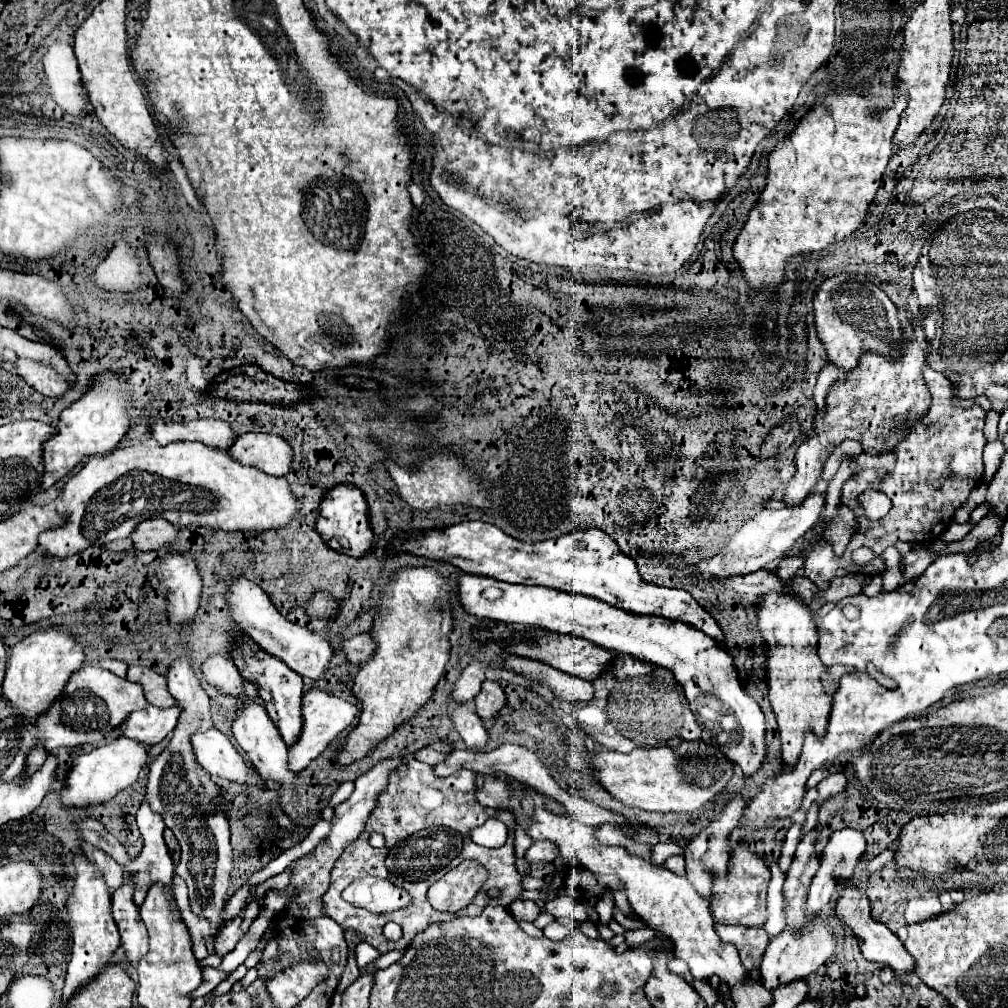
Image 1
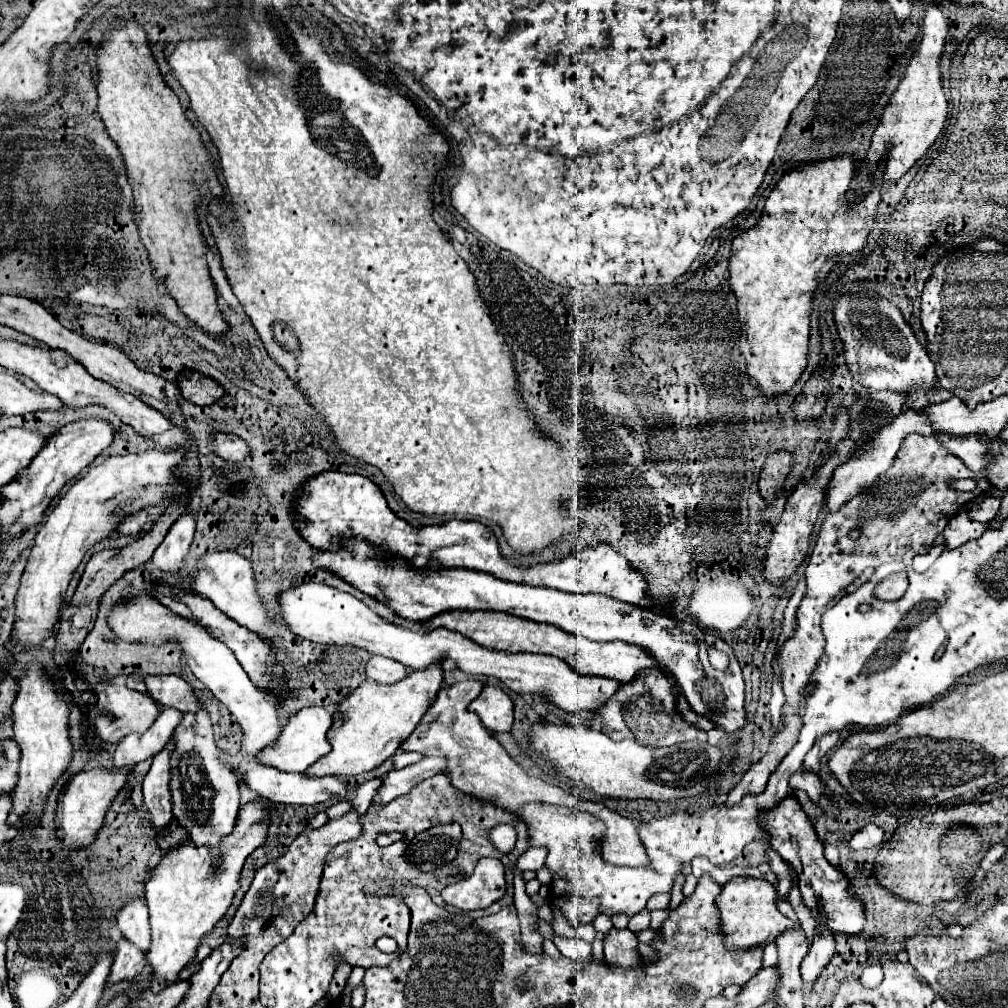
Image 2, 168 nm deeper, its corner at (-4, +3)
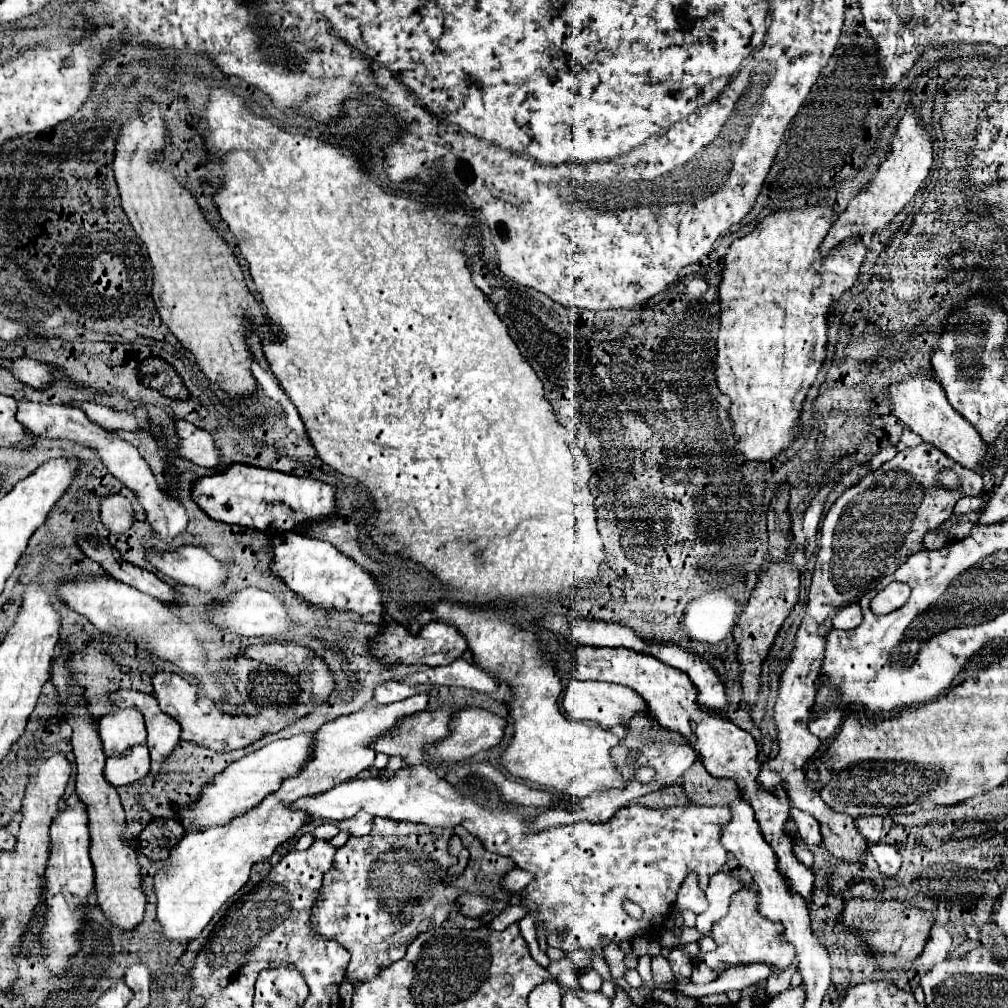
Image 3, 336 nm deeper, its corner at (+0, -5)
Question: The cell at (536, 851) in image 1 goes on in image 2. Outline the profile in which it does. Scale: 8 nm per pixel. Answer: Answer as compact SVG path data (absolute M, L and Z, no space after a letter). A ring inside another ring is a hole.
M534 847L534 849L528 849L526 853L522 853L522 857L518 857L516 867L520 871L538 871L544 865L544 859L546 859L546 849Z

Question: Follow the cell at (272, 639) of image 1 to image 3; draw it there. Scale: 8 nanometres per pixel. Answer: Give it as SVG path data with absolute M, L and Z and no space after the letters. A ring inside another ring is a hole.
M178 547L176 551L166 551L162 555L148 549L146 557L178 585L194 587L200 593L216 593L228 583L228 567L216 557L210 557L202 547Z

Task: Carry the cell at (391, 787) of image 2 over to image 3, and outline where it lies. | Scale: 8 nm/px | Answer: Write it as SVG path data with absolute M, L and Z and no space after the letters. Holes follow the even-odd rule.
M358 813L352 819L338 821L340 829L346 829L350 835L368 835L372 831L372 815L368 813Z

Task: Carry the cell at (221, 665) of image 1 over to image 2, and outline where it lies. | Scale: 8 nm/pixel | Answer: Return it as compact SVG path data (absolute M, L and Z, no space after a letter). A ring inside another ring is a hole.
M140 595L122 603L116 603L108 611L108 627L112 633L128 643L152 643L152 645L164 645L164 643L178 643L182 647L182 653L186 657L186 663L190 671L204 683L204 687L234 713L236 721L240 723L244 731L244 745L242 751L248 755L256 755L266 745L272 745L278 739L278 733L282 731L282 723L276 717L276 705L266 699L266 695L246 677L246 671L242 665L238 665L234 653L218 639L214 639L202 625L192 623L190 619L170 611L164 607L158 599L150 595Z

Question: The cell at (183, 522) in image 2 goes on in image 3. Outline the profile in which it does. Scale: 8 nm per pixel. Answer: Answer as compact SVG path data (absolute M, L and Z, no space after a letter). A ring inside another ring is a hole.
M18 401L18 411L16 411L16 419L22 421L22 425L38 435L46 435L46 437L60 437L60 439L72 439L78 443L84 443L92 449L98 451L102 463L106 465L106 469L118 477L124 485L128 485L132 491L136 491L142 507L146 509L148 521L152 525L152 529L166 541L176 539L188 525L188 515L184 511L184 507L178 501L170 501L158 487L150 467L146 465L146 461L138 455L138 449L126 441L122 441L116 433L110 433L98 425L94 425L92 421L88 421L88 417L74 407L66 407L66 405L44 405L44 403L32 403L32 401Z

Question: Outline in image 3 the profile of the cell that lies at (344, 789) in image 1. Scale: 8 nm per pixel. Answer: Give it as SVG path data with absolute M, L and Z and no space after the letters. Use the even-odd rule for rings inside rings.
M328 821L328 823L322 823L314 829L314 839L332 839L338 835L338 823L334 821Z

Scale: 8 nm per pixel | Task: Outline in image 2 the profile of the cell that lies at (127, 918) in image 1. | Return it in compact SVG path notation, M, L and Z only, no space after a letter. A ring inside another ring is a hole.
M120 939L110 969L110 981L106 983L106 987L114 987L122 981L138 979L138 975L142 975L144 969L146 969L146 959L142 957L142 951L136 945L128 943L126 939Z

